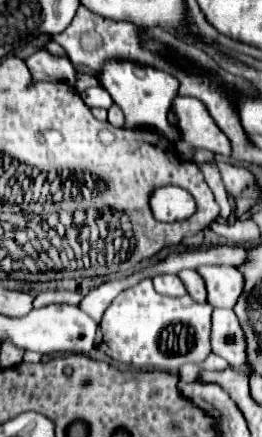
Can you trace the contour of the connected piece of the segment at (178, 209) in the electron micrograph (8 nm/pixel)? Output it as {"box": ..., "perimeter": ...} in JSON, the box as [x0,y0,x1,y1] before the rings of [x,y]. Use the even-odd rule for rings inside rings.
{"box":[152,187,196,221],"perimeter":[[[164,187],[152,193],[152,211],[158,221],[184,221],[196,213],[194,197],[182,187]]]}

